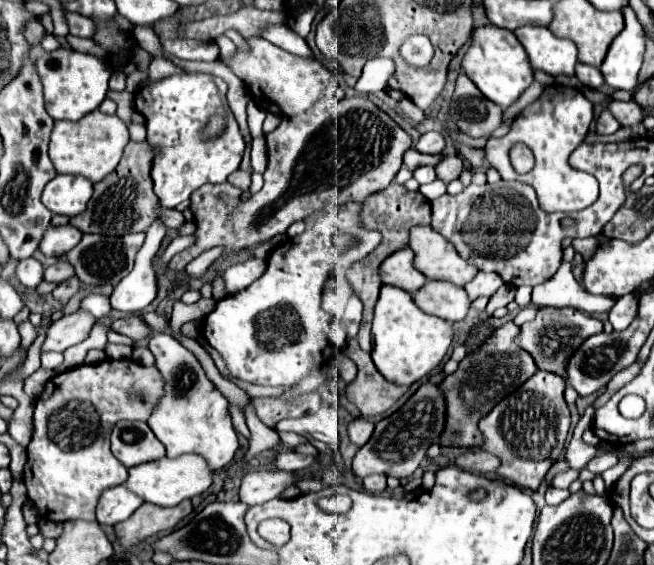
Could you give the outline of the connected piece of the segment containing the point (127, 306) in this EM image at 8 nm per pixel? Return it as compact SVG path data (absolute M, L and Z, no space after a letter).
M154 222L146 232L146 242L136 256L134 270L120 280L110 296L114 310L138 314L156 298L156 274L152 268L152 258L162 244L166 228L162 222Z

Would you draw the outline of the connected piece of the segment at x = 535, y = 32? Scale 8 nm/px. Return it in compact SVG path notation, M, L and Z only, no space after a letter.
M522 26L514 30L520 44L526 48L530 64L534 70L542 70L550 76L574 76L574 66L578 64L578 50L572 40L556 38L544 26Z

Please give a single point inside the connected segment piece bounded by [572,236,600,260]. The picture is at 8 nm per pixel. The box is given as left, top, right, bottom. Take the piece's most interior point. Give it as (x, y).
(588, 245)

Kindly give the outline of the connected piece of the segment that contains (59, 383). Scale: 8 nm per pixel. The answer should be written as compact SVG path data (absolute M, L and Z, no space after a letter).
M130 358L104 360L96 366L82 364L50 378L34 402L34 432L28 444L28 462L24 466L24 484L28 498L40 518L52 522L96 520L96 506L106 488L124 484L128 470L110 452L110 432L120 420L148 420L154 402L162 394L162 378L154 366L138 364Z

